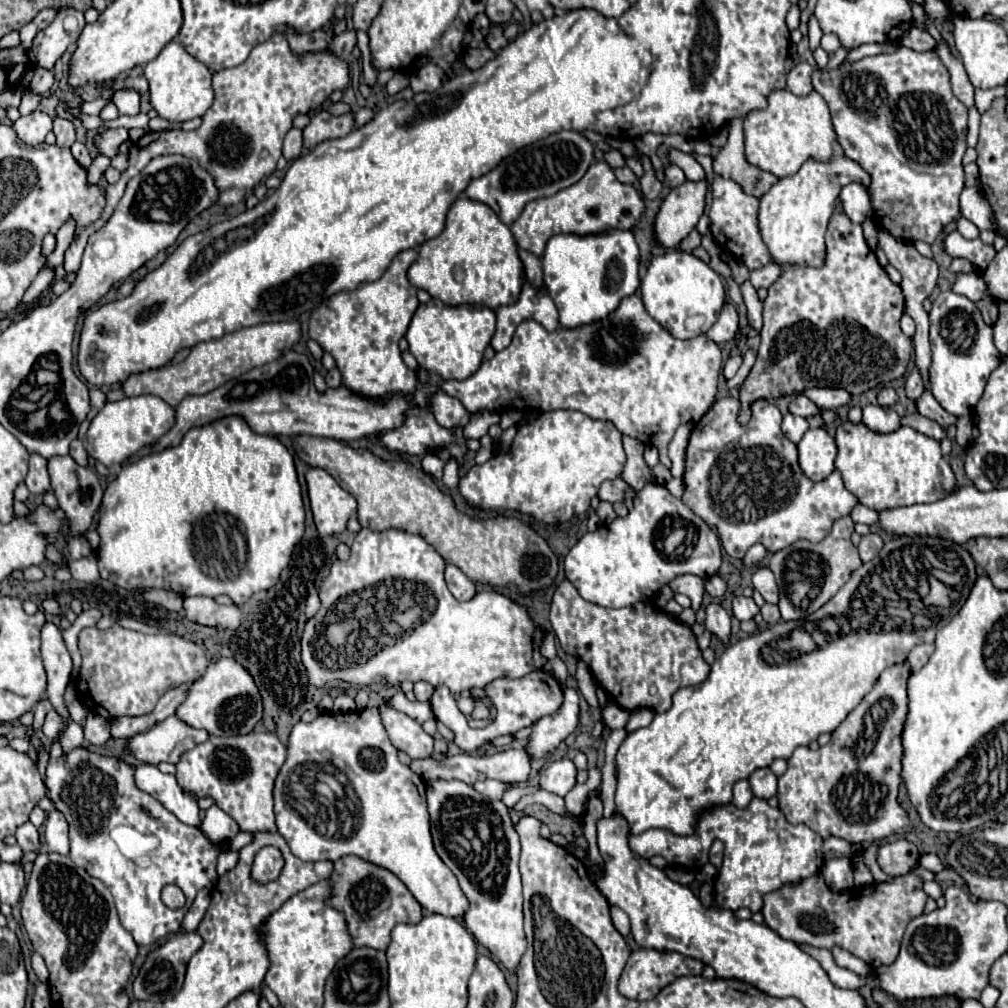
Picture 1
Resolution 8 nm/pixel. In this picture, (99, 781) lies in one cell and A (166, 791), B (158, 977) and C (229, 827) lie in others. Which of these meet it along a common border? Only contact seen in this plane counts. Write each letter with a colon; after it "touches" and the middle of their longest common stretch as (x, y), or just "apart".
A: touches (161, 802)
B: touches (168, 936)
C: touches (209, 838)

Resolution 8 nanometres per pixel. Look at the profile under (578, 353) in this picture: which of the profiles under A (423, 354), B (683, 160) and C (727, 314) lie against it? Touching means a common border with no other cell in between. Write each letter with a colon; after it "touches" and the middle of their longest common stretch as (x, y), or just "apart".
A: touches (462, 379)
B: apart
C: touches (710, 339)

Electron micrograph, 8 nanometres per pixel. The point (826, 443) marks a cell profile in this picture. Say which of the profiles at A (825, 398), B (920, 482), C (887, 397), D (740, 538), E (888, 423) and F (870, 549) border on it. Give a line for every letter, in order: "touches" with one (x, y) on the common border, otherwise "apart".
A: apart
B: touches (836, 452)
C: apart
D: touches (805, 473)
E: apart
F: apart

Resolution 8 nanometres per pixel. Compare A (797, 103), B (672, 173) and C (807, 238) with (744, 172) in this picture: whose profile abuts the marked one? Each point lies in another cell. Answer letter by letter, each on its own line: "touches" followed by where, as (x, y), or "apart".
A: touches (747, 158)
B: apart
C: touches (769, 189)

